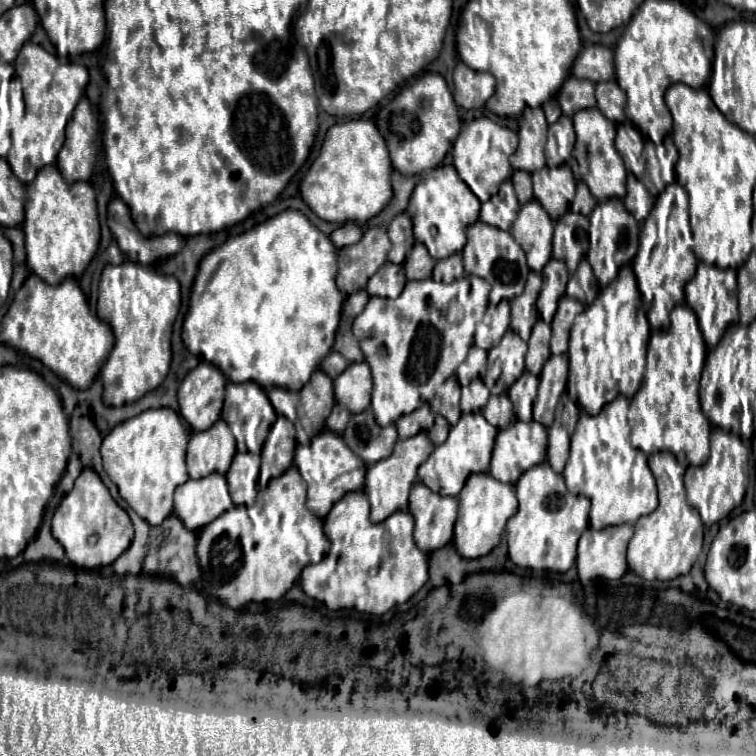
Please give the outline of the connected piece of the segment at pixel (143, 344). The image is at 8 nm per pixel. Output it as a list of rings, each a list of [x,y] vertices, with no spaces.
[[[123,262],[119,266],[107,264],[103,268],[97,316],[111,324],[115,334],[115,348],[99,374],[105,388],[105,404],[123,406],[135,402],[165,380],[171,364],[171,330],[179,306],[181,292],[175,276],[165,276],[135,262]]]

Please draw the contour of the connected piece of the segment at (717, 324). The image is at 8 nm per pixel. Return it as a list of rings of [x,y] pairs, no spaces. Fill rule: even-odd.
[[[699,264],[697,266],[697,274],[685,286],[685,302],[697,314],[697,320],[699,320],[699,326],[701,326],[701,332],[703,332],[703,338],[705,338],[705,342],[707,342],[709,348],[713,348],[719,342],[719,338],[723,336],[725,328],[731,322],[738,321],[737,294],[737,274],[734,270],[721,270],[715,266],[705,266],[705,264]],[[713,290],[715,290],[715,296],[713,296]]]

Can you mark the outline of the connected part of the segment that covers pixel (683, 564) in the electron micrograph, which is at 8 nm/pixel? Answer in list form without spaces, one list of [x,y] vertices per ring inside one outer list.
[[[655,452],[649,456],[649,468],[657,480],[659,506],[653,514],[639,518],[635,534],[629,542],[627,564],[629,570],[645,580],[673,580],[677,576],[689,574],[703,546],[703,522],[695,508],[685,500],[683,488],[683,468],[669,452]]]

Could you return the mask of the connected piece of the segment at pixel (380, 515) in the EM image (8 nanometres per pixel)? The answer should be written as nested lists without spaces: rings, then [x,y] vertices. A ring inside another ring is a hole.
[[[421,432],[413,438],[397,440],[395,450],[389,458],[383,458],[381,462],[375,462],[373,466],[367,468],[365,494],[369,496],[369,504],[371,504],[371,522],[379,524],[379,522],[385,522],[385,518],[389,518],[393,512],[407,510],[407,496],[413,482],[417,480],[417,468],[429,458],[433,448],[435,448],[433,442],[429,442],[427,434]]]

